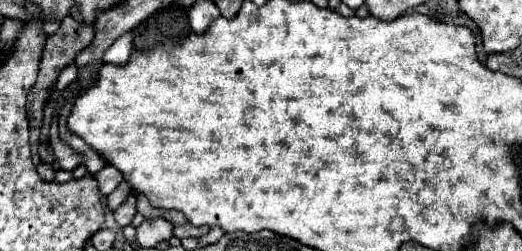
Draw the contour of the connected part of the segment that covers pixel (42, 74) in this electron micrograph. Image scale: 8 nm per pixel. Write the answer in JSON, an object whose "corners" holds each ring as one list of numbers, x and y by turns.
{"corners":[[65,17,61,21,61,27,55,33,47,35,45,49,43,49,41,63,39,63,39,77,37,77,37,83,33,85,33,89,27,95,27,115,29,115,29,125,31,125,31,145,33,145,33,151,39,145,39,129,41,129,41,121,43,121,43,105,45,105,45,99,49,95,49,89,57,81,61,69,65,69,69,63,73,63,77,53,81,49,85,49,93,41,93,33,95,33,95,29,91,25,83,25,83,23,77,23,73,17]]}

